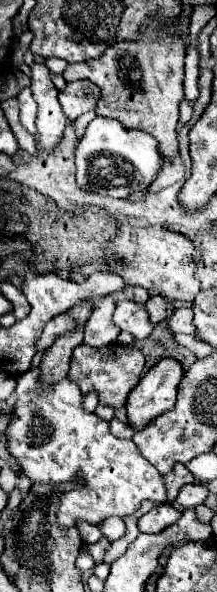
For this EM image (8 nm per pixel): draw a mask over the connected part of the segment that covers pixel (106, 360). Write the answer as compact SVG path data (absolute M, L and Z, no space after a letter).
M119 344L119 350L107 350L106 348L98 349L91 346L80 346L78 350L74 350L74 358L70 360L70 372L68 378L74 380L80 386L82 396L96 392L100 404L110 406L114 410L122 408L126 404L126 396L128 392L140 382L142 378L142 368L144 368L144 354L134 348L134 346L124 346Z

